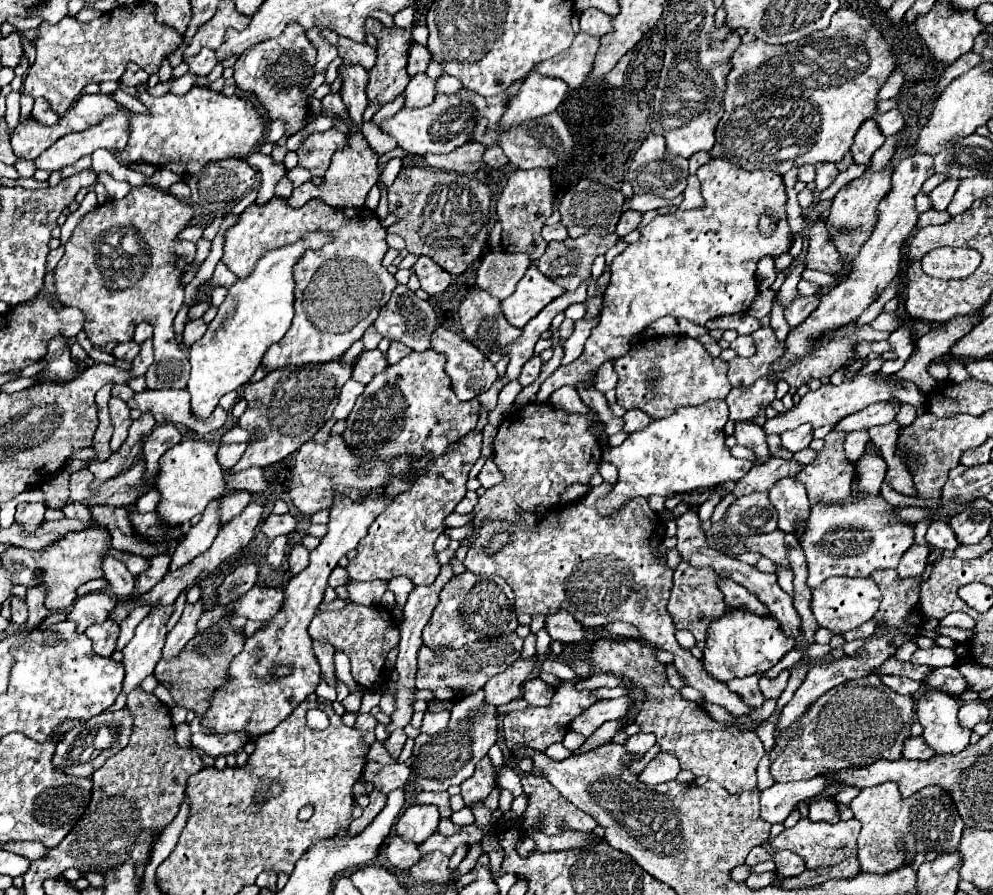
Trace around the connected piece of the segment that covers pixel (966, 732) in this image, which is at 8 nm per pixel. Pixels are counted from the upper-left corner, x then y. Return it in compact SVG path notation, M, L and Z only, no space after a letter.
M936 688L926 690L916 702L916 714L924 726L922 736L936 750L936 754L962 752L970 742L970 728L958 722L960 702Z

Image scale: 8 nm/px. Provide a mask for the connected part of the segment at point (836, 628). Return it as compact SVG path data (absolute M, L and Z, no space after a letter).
M828 578L818 588L812 590L812 612L818 626L832 630L834 634L844 634L868 622L880 606L880 592L870 578Z

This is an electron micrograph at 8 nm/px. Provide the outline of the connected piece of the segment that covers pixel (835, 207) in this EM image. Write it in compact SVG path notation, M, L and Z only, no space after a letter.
M890 164L880 172L872 170L872 166L868 166L864 176L860 176L858 180L852 180L848 186L844 186L836 194L836 198L830 206L828 222L830 222L832 240L836 242L836 248L842 252L844 264L850 264L854 260L854 256L858 254L858 250L862 248L862 244L870 238L870 234L876 226L876 220L878 220L878 202L890 192L892 172L894 172L894 168Z

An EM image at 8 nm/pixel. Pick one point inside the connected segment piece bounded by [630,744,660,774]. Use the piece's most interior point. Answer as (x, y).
(637, 767)

